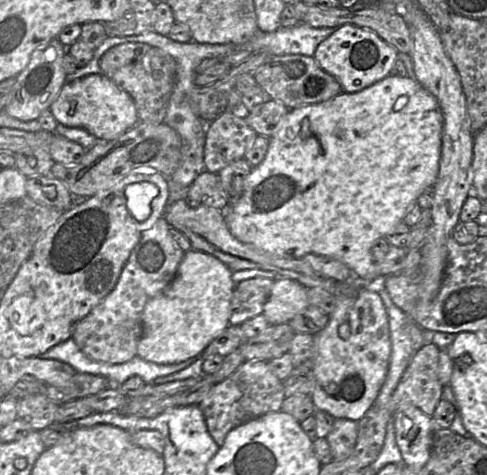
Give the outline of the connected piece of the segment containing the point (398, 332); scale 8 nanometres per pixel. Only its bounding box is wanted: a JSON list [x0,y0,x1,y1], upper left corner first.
[344,275,456,407]

